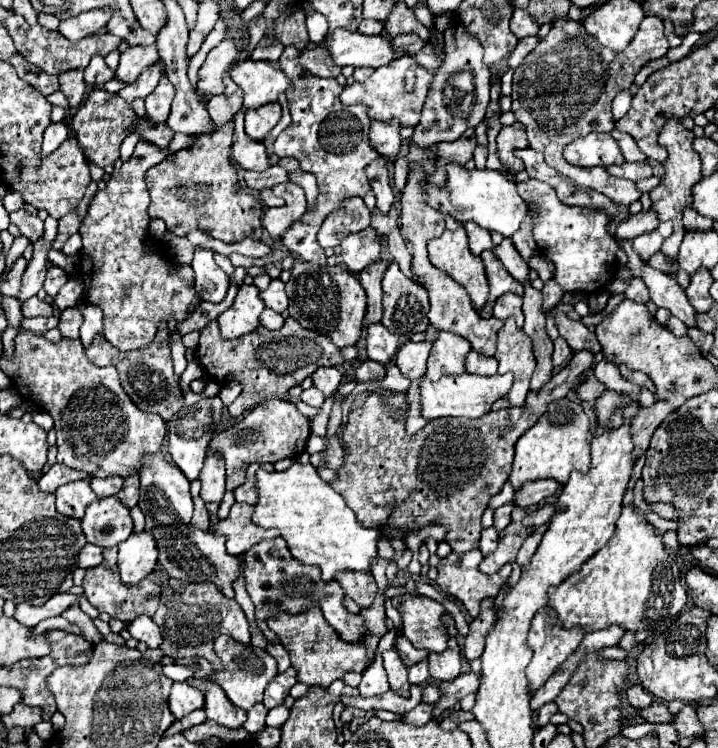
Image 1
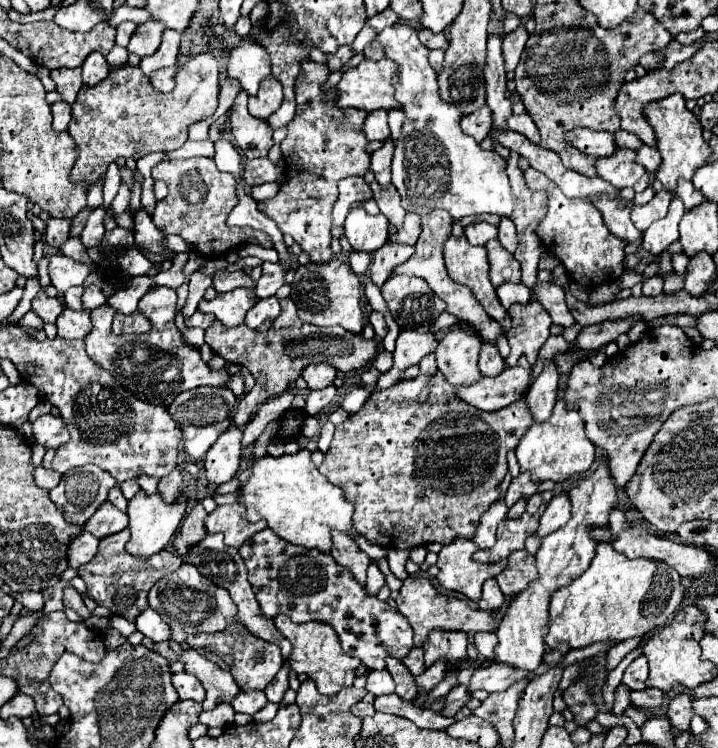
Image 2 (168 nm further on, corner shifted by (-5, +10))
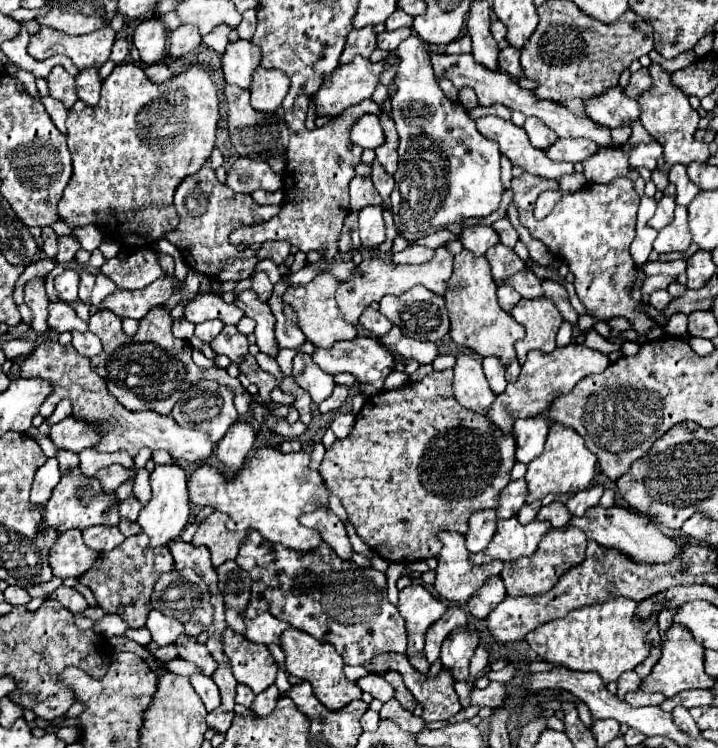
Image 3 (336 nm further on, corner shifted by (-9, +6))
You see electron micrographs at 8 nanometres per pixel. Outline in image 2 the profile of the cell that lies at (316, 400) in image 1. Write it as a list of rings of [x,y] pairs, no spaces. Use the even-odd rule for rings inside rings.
[[[327,386],[327,390],[311,390],[307,396],[307,404],[305,410],[309,416],[315,416],[321,408],[325,408],[337,394],[335,386]]]

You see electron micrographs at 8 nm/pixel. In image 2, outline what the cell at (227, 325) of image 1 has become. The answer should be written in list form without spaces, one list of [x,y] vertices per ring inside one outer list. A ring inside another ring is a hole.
[[[237,288],[225,294],[217,294],[213,300],[201,300],[197,310],[215,314],[215,318],[223,326],[239,326],[243,324],[243,318],[247,310],[257,302],[257,298],[251,298],[249,290]]]

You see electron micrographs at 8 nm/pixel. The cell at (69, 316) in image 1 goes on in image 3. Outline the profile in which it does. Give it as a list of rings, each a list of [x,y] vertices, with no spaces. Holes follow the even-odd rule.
[[[71,332],[73,334],[73,346],[83,356],[95,356],[101,352],[101,342],[93,332]]]

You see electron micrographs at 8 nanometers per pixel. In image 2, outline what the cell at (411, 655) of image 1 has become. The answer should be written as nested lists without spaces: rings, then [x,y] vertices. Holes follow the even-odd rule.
[[[261,530],[251,540],[247,540],[239,548],[241,558],[245,560],[245,566],[249,570],[249,582],[253,586],[253,592],[261,604],[263,614],[269,618],[275,618],[277,614],[287,614],[293,622],[323,622],[329,624],[341,642],[341,648],[345,654],[351,654],[353,658],[359,658],[369,670],[383,670],[383,658],[395,656],[405,658],[409,650],[413,648],[413,630],[407,618],[403,618],[395,608],[391,608],[387,602],[377,600],[375,596],[367,594],[365,586],[361,586],[353,574],[339,566],[331,554],[323,554],[321,550],[303,550],[299,546],[291,546],[273,530]]]

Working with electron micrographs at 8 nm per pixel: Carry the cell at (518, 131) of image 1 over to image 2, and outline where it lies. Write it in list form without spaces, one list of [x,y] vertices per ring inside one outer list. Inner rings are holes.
[[[529,114],[511,116],[511,118],[507,120],[507,124],[509,124],[511,130],[527,136],[533,144],[539,144],[539,140],[541,140],[541,138],[539,138],[539,130],[537,130],[537,126],[535,126],[535,122],[533,122],[533,118],[531,118]]]

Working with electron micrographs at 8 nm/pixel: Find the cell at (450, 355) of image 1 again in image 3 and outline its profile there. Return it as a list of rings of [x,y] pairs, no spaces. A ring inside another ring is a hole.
[[[461,354],[457,356],[453,372],[453,394],[461,406],[471,408],[479,414],[487,414],[487,408],[495,400],[495,394],[487,386],[481,360],[469,354]]]

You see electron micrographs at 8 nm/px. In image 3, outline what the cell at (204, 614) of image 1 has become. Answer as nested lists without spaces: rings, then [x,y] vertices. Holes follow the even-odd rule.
[[[173,570],[169,574],[163,574],[153,590],[151,596],[151,606],[155,610],[159,610],[161,614],[165,614],[167,618],[175,618],[181,620],[183,624],[187,622],[195,622],[197,626],[203,628],[203,632],[207,632],[207,628],[213,624],[213,606],[211,606],[211,592],[209,586],[191,570]]]

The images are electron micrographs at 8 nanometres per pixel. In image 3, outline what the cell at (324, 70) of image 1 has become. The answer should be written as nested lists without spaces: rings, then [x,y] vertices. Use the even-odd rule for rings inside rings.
[[[373,26],[361,28],[361,30],[351,30],[351,34],[347,36],[347,44],[345,50],[341,54],[341,64],[351,62],[355,56],[363,56],[369,58],[371,52],[375,50],[375,32]]]

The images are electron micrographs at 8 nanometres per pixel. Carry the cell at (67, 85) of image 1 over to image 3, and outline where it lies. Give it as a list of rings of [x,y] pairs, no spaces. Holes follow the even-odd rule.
[[[55,66],[51,70],[51,74],[47,76],[47,84],[51,90],[51,96],[55,100],[61,100],[67,108],[71,108],[77,102],[77,94],[75,94],[75,78],[63,68],[63,66]]]

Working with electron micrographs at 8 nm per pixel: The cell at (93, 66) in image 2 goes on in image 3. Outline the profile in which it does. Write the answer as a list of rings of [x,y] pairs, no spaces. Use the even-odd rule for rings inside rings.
[[[87,68],[77,74],[77,94],[87,106],[95,106],[101,94],[101,78],[97,68]]]

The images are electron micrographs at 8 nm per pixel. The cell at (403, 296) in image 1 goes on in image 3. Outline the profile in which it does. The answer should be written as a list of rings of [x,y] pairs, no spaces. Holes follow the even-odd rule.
[[[413,286],[413,290],[403,292],[403,296],[387,294],[387,296],[381,298],[379,306],[381,306],[379,312],[383,316],[387,316],[395,326],[399,326],[405,336],[411,336],[415,340],[439,342],[445,334],[449,334],[451,322],[449,322],[445,300],[441,296],[437,296],[437,294],[433,294],[431,290],[423,288],[423,286]]]

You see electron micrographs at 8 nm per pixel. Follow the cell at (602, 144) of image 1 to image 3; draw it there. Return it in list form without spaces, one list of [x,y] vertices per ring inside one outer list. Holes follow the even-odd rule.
[[[559,138],[551,148],[545,150],[545,154],[551,160],[559,160],[559,162],[583,162],[585,158],[593,156],[597,152],[597,144],[589,138]]]

